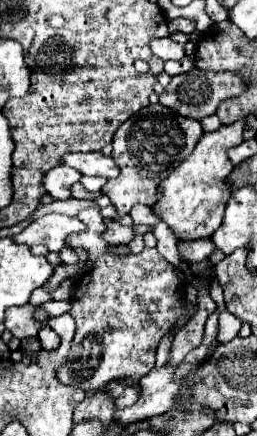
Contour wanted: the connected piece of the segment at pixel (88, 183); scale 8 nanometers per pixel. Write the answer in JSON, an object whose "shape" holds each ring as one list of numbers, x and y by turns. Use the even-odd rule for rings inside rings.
{"shape":[[82,176,80,182,88,191,100,192,103,186,105,185,105,183,107,182,107,179,103,177]]}

